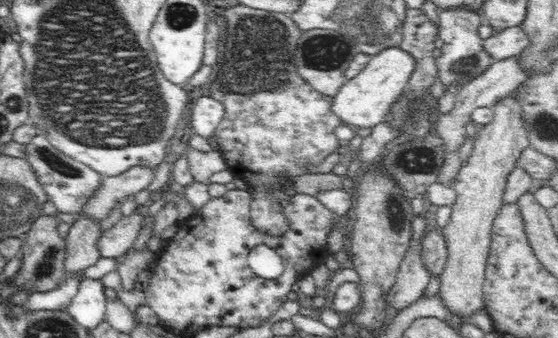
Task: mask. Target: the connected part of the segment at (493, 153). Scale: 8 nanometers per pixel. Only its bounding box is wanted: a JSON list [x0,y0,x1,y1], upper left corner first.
[439,92,532,320]

